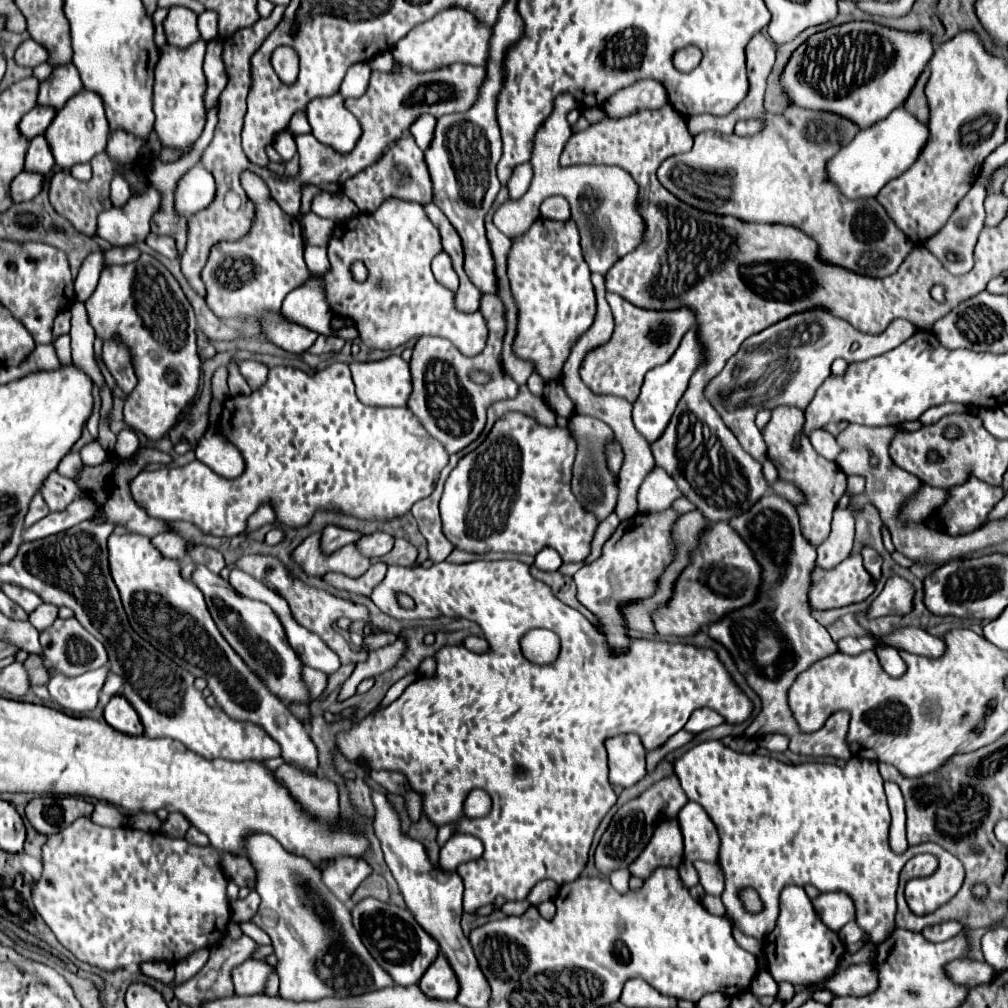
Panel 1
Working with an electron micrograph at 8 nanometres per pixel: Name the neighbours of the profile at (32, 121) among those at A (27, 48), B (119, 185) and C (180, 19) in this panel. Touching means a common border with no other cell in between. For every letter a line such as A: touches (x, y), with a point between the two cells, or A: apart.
A: apart
B: apart
C: apart

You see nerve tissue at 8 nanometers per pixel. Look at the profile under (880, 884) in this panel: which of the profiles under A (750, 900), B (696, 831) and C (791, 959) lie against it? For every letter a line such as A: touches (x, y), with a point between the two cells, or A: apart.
A: touches (758, 897)
B: touches (714, 825)
C: touches (779, 905)

